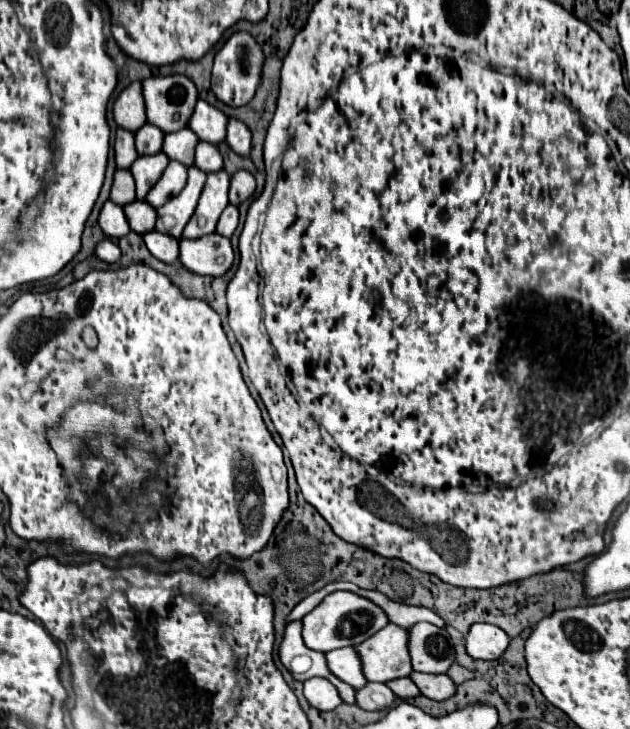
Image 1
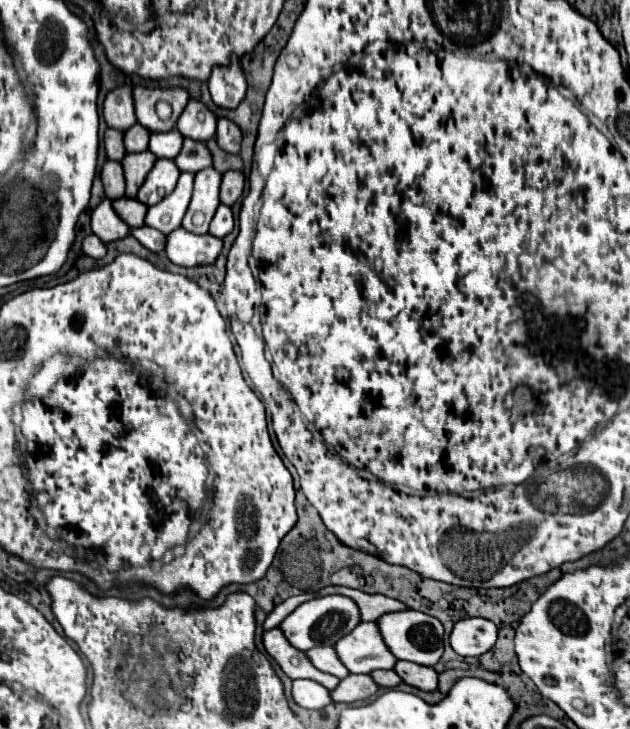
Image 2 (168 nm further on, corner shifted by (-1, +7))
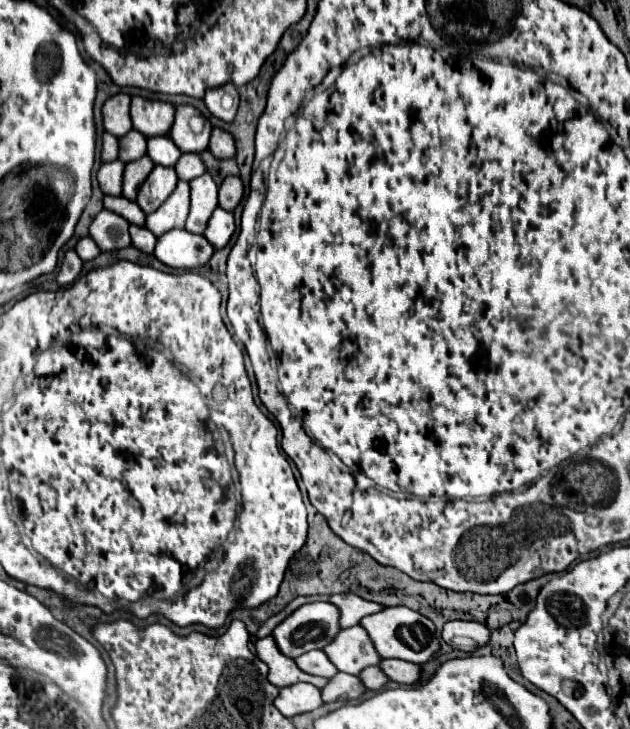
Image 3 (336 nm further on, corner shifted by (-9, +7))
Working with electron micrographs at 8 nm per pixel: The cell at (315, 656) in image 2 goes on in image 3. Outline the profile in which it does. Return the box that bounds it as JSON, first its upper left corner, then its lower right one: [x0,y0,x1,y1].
[294,649,336,679]

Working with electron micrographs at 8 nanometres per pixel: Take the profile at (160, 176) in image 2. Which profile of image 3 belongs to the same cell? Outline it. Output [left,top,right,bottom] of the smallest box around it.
[136,165,178,213]

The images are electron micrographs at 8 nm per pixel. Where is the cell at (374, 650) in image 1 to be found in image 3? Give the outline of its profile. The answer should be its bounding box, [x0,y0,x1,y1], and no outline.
[322,625,380,675]

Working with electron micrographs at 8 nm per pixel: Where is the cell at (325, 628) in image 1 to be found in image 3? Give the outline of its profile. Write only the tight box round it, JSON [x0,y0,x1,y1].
[272,603,340,659]

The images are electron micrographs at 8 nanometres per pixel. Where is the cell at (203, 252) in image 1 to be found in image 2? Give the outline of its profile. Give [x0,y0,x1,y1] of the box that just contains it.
[166,227,222,267]

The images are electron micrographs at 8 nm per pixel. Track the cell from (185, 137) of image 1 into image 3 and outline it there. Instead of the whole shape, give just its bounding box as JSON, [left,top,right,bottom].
[146,137,182,167]

